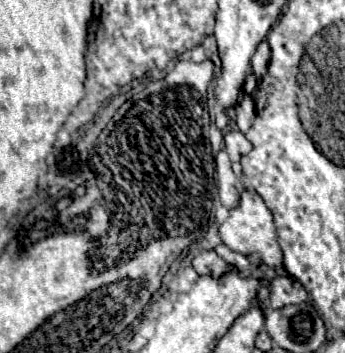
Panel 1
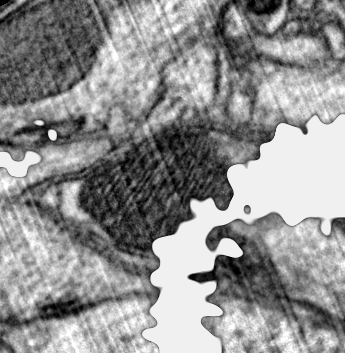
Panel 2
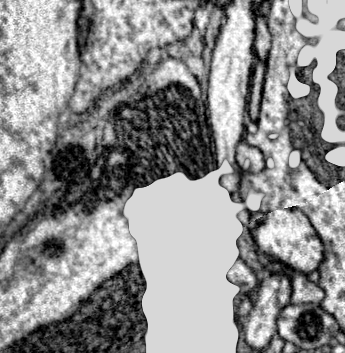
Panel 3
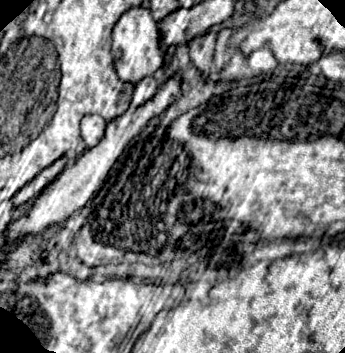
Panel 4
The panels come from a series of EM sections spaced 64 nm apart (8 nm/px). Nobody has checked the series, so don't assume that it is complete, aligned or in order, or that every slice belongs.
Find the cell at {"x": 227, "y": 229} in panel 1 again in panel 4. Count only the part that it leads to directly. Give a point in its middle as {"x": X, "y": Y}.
{"x": 136, "y": 52}

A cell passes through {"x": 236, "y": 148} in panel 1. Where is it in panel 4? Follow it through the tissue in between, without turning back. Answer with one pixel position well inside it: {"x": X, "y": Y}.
{"x": 92, "y": 124}

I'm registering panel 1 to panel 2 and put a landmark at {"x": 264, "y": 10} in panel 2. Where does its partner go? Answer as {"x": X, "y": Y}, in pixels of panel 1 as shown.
{"x": 291, "y": 325}

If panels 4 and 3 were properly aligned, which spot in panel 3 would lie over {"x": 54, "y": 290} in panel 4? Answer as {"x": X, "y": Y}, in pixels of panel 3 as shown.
{"x": 173, "y": 18}

